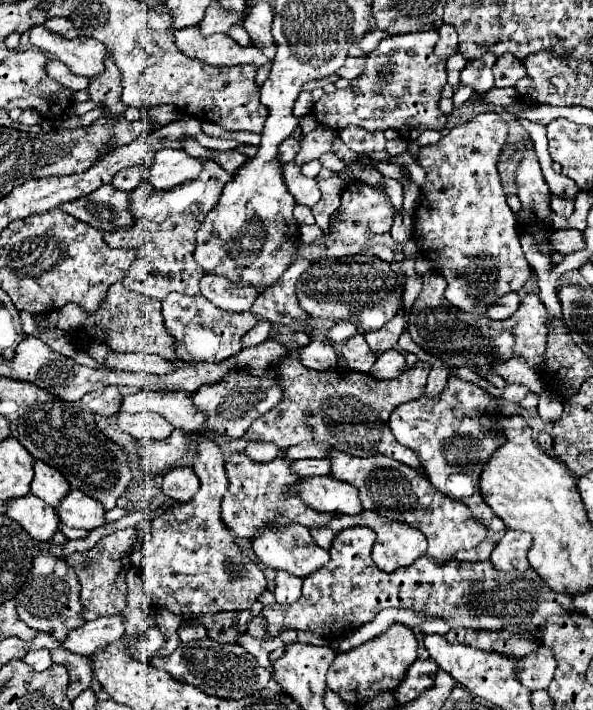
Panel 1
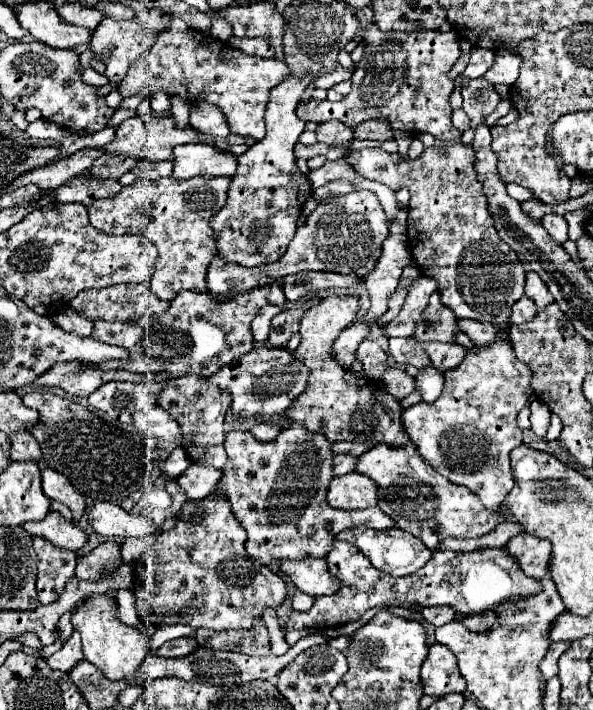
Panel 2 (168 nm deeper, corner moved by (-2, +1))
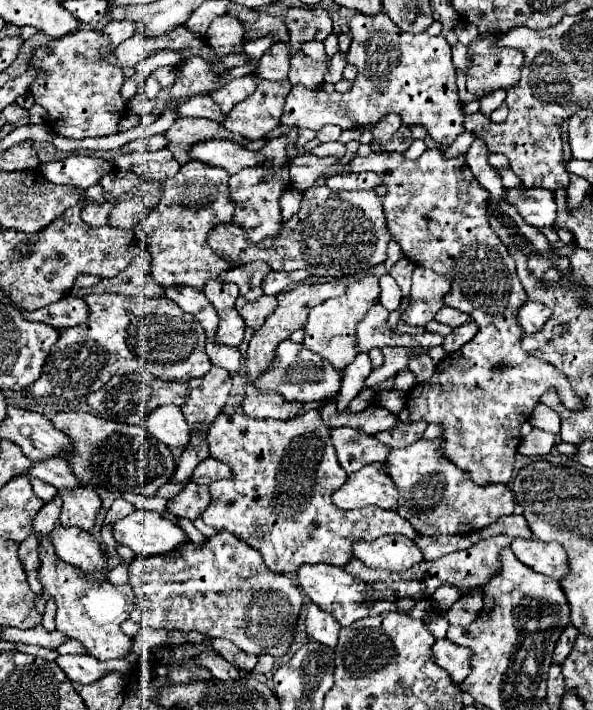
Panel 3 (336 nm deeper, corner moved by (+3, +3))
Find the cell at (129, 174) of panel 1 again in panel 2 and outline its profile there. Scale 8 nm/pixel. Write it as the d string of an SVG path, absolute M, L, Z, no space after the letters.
M139 160L137 168L133 168L133 172L127 172L125 176L119 178L119 184L121 186L131 186L139 178L163 178L163 176L171 176L171 170L173 170L171 162Z

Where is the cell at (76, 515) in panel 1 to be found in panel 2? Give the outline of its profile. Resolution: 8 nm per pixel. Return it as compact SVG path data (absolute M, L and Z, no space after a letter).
M97 502L91 508L87 508L85 514L91 528L103 536L145 538L155 530L149 518L129 514L121 506L115 506L111 502Z

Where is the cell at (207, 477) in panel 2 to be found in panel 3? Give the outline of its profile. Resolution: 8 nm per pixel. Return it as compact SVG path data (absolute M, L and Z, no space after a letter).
M206 458L204 462L200 462L200 466L196 466L194 474L192 474L192 482L196 484L212 484L216 480L228 478L230 476L230 466L216 460L216 458Z

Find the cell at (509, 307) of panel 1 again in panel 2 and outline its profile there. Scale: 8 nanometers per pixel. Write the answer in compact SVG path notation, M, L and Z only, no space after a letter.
M523 296L513 304L509 324L523 324L527 320L533 320L533 316L537 316L537 306L533 304L533 300Z

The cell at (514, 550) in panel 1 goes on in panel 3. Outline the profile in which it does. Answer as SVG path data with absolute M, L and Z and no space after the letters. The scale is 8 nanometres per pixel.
M514 538L512 550L522 564L526 564L534 572L546 574L554 580L562 580L570 572L568 570L568 558L566 558L564 550L554 542Z

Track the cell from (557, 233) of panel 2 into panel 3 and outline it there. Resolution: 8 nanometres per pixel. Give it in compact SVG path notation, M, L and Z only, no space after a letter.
M516 186L516 188L506 188L502 198L508 204L512 204L524 218L524 222L528 222L530 226L544 228L552 226L552 222L556 220L556 202L550 190Z

